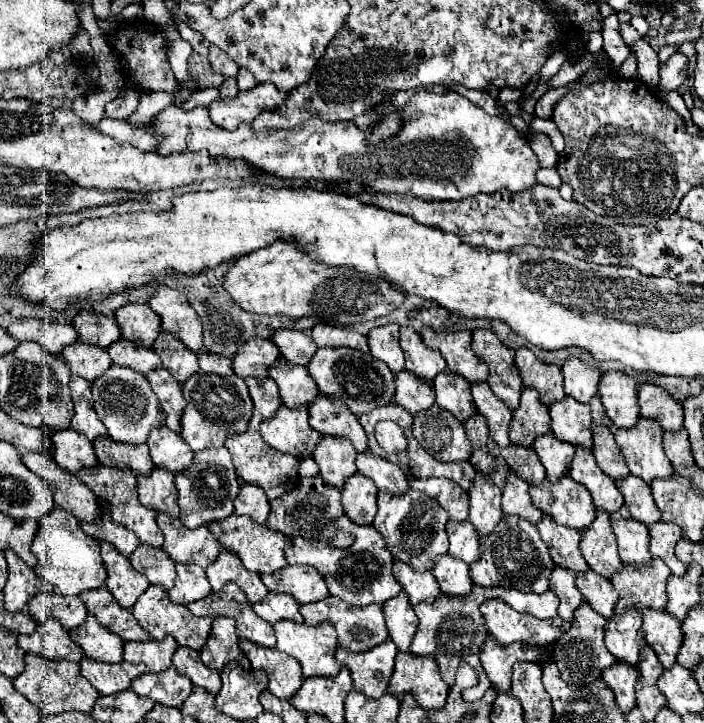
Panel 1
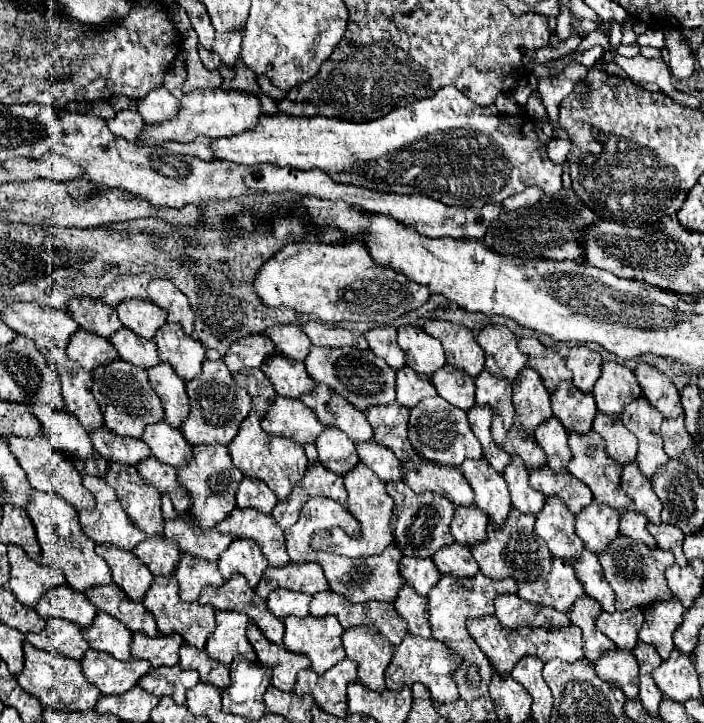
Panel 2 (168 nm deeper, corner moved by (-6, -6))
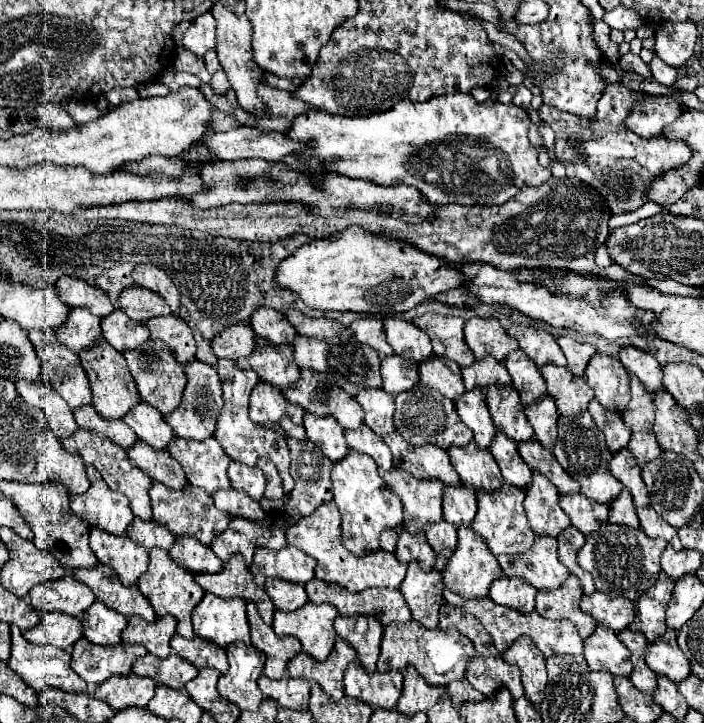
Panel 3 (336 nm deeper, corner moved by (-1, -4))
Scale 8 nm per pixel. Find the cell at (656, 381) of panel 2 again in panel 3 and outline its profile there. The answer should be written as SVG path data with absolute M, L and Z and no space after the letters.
M623 346L619 352L619 362L633 372L649 392L659 392L661 388L661 366L659 362L645 350L635 346Z

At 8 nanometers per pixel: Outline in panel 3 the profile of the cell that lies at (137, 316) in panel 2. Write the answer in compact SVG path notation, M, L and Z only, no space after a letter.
M141 286L125 288L119 296L119 308L129 314L131 320L137 320L141 324L147 324L147 320L153 316L171 314L171 308L161 296L157 296L157 292Z

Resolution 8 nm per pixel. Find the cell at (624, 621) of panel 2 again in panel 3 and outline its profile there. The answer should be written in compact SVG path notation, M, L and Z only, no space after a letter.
M601 592L581 598L581 610L589 612L597 622L607 624L613 632L621 632L635 618L635 604L625 598L609 598Z

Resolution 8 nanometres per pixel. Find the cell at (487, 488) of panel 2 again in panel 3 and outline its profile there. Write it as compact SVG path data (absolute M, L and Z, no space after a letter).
M475 440L467 446L449 448L449 458L463 484L493 492L501 486L501 470L487 448L479 448Z

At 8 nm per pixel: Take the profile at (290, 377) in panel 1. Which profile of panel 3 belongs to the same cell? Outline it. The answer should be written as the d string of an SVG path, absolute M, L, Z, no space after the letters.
M263 344L257 346L249 358L235 362L243 370L253 370L263 382L269 382L277 388L293 384L299 376L299 366L293 362L293 350L289 344Z

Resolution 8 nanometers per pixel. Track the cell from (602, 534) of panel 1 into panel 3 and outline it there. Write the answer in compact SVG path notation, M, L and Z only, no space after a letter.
M565 494L559 496L559 506L563 508L563 512L569 516L571 524L581 530L585 536L593 530L597 530L601 524L607 522L607 514L609 514L609 506L599 504L595 500L589 500L583 494Z

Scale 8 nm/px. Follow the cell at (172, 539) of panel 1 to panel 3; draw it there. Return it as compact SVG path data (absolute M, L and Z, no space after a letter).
M153 482L149 496L151 496L153 518L159 524L163 522L175 536L195 536L205 546L211 546L211 542L227 528L227 524L231 520L225 512L215 508L213 498L203 488L197 488L193 484L187 484L181 490L173 490L161 482Z

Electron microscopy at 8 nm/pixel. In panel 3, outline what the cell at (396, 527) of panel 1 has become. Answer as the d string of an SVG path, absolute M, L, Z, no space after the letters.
M399 468L379 470L379 474L403 502L403 526L407 528L407 532L425 532L425 524L441 520L443 484L439 480L419 480Z

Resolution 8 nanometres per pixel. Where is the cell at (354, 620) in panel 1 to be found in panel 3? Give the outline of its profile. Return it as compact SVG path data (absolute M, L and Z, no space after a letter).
M313 578L305 584L305 592L311 602L333 604L343 616L353 614L373 616L383 626L391 622L411 620L411 612L409 606L405 604L405 598L401 596L401 602L399 600L393 602L389 588L367 588L365 592L347 592L339 584L327 584Z

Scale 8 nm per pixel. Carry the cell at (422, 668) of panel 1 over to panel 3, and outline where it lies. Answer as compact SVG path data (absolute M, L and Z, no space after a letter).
M409 620L405 624L389 624L383 630L381 638L381 656L377 662L379 672L389 670L405 670L405 666L413 664L417 672L429 682L429 684L449 684L453 680L463 680L467 672L469 660L475 656L475 648L469 644L469 638L459 634L455 626L441 630L441 628L425 628L423 624L417 624L415 620Z

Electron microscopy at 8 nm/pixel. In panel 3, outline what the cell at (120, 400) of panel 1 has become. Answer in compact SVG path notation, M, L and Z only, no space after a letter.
M105 340L101 344L95 344L79 354L81 366L87 372L91 394L93 394L93 408L105 416L105 420L121 420L129 408L137 406L141 398L137 396L137 386L133 384L133 378L129 376L125 358L121 352L117 352L113 346L109 346Z

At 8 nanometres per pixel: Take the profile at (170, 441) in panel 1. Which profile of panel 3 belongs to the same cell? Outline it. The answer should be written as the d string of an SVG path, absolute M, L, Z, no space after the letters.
M137 404L135 408L131 408L123 416L123 422L133 428L139 440L145 440L157 450L167 448L169 440L175 438L173 430L163 420L163 414L157 412L157 408L151 408L149 404Z

